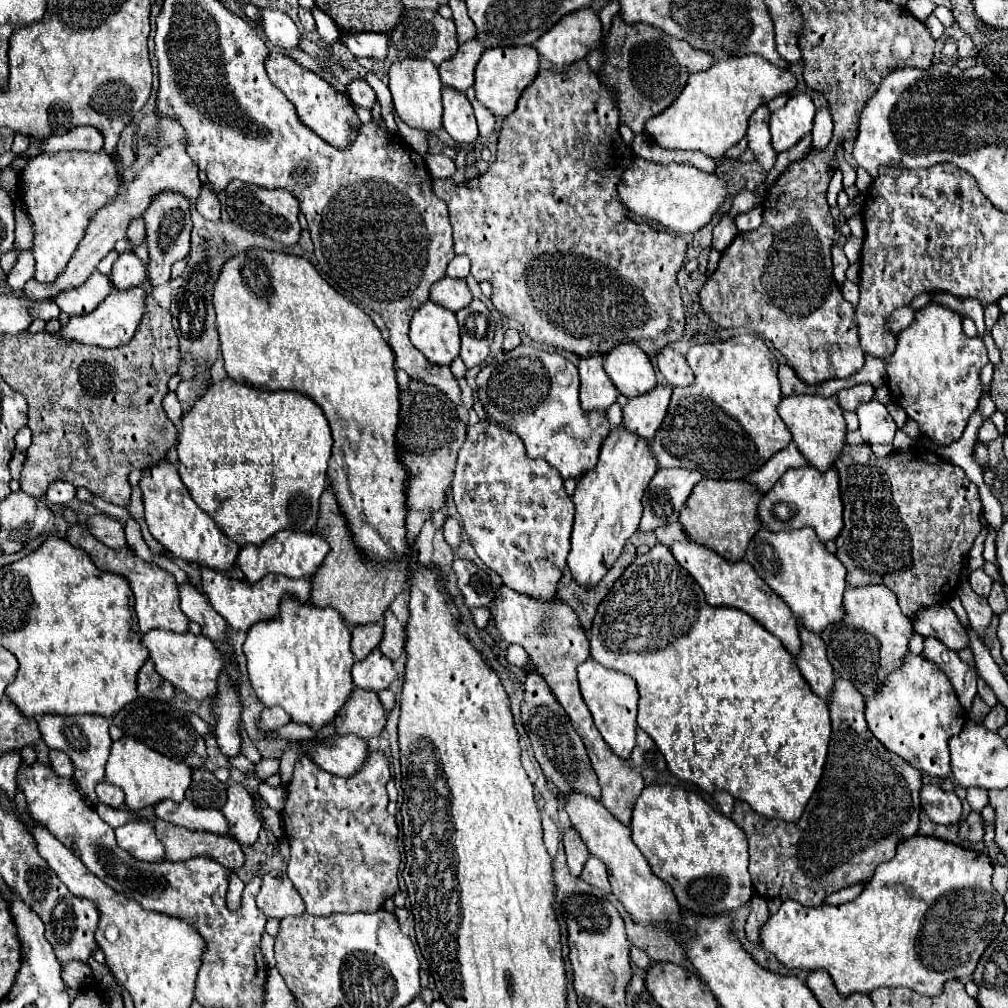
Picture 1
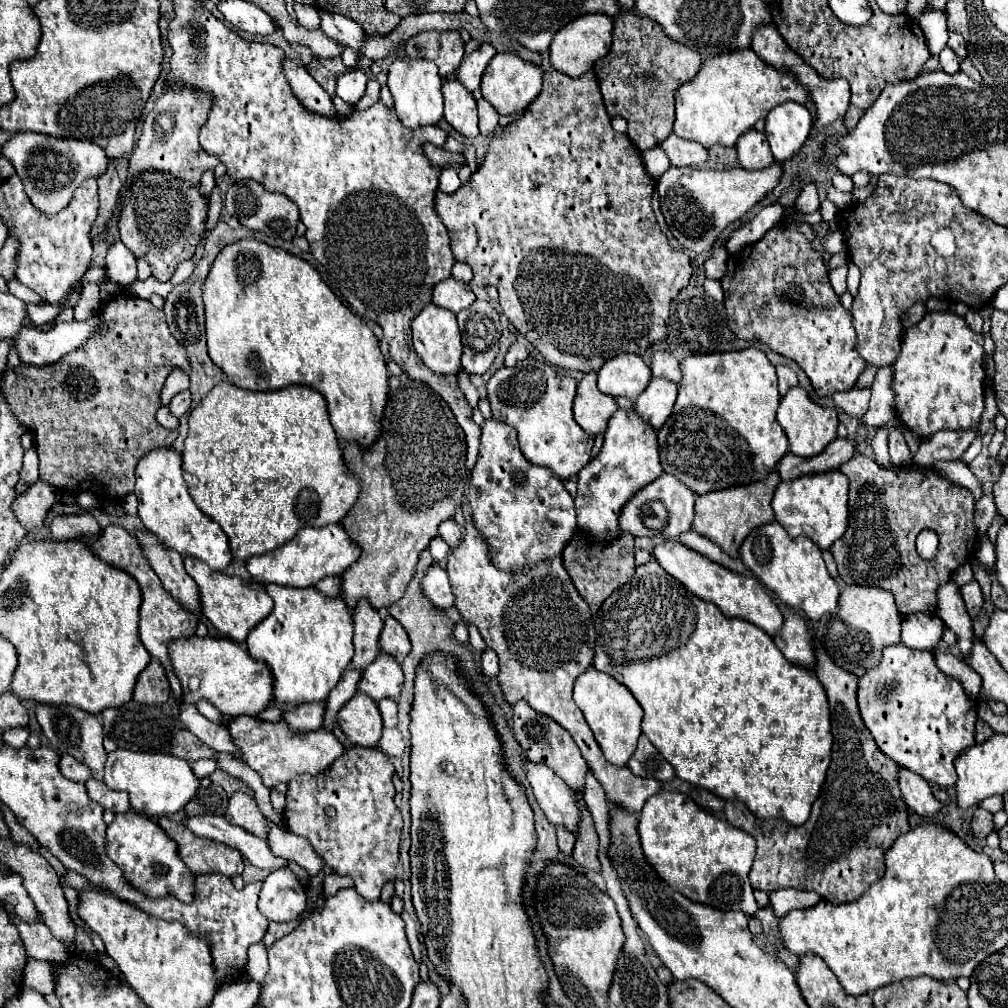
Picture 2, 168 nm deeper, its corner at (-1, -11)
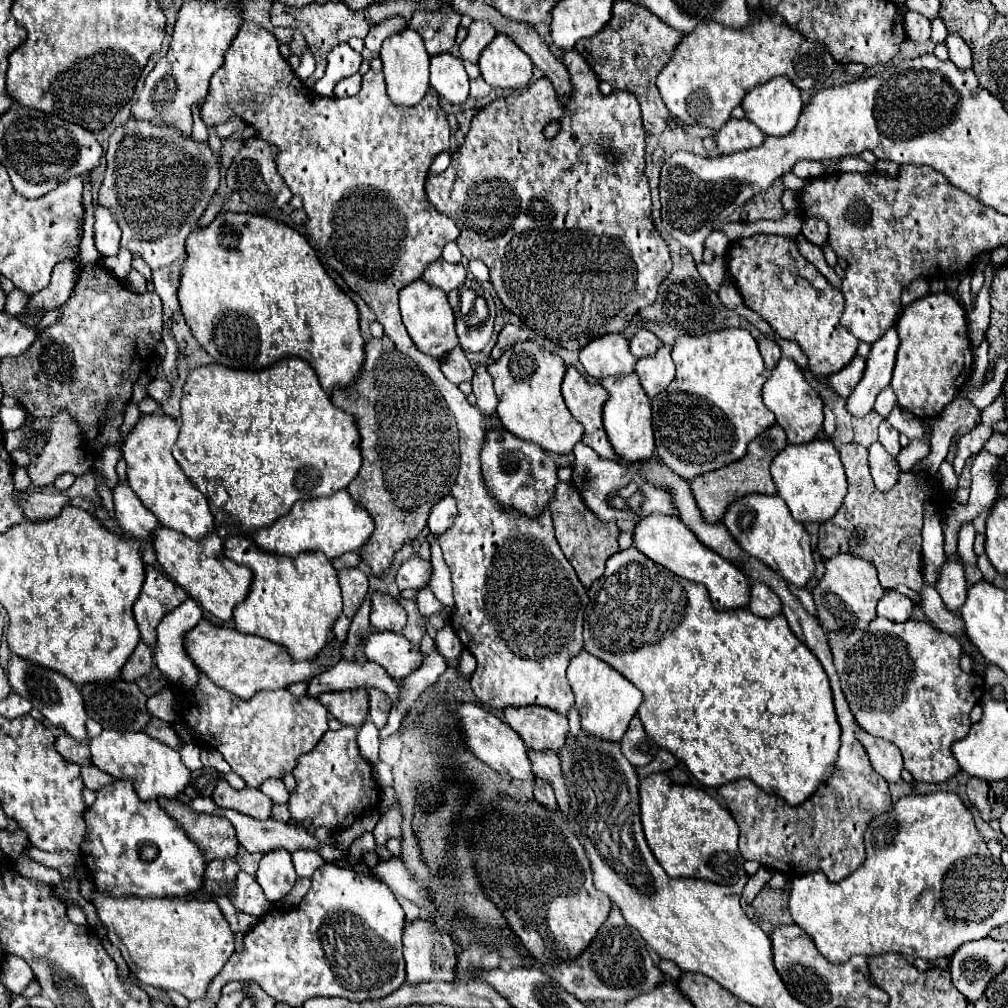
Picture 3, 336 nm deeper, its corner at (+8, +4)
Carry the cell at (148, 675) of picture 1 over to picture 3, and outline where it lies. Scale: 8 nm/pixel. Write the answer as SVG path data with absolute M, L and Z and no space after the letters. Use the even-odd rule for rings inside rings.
M139 641L139 645L135 647L135 651L131 653L131 657L127 659L127 663L121 669L121 677L125 681L135 681L143 675L147 675L151 671L153 665L153 653L151 647L145 641Z

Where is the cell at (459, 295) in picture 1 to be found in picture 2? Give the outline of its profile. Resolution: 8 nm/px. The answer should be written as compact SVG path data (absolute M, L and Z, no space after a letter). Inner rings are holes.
M454 278L442 280L432 290L432 302L436 306L440 306L440 308L446 308L446 310L454 312L454 314L458 314L460 310L468 308L474 300L476 300L476 296L470 290L470 286L458 282Z

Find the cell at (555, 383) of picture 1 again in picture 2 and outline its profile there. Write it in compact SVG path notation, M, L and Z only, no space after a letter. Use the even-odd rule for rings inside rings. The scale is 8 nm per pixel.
M528 356L514 368L498 368L488 380L492 418L518 432L522 454L536 466L550 468L562 480L574 478L592 458L594 436L584 432L572 418L576 380L560 374L544 360Z

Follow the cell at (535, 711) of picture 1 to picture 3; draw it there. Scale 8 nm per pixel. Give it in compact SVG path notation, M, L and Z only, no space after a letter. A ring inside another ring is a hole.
M541 705L527 707L509 707L503 711L505 721L519 737L523 737L527 747L533 749L553 749L559 751L565 743L569 731L567 717L555 713L555 709L543 709Z

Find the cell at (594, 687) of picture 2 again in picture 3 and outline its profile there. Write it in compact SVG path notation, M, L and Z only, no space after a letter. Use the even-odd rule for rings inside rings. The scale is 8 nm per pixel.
M581 649L579 655L575 655L575 659L571 659L567 669L567 679L575 693L575 705L581 715L581 727L595 737L621 741L621 737L629 727L629 721L643 703L643 693L631 681L627 681L619 671L615 671L605 661L593 657L585 649Z

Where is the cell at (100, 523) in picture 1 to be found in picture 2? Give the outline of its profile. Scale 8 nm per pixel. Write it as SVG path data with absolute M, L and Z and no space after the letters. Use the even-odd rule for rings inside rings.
M72 514L72 516L56 516L52 520L52 536L54 540L76 540L84 536L102 536L100 524L90 514Z

